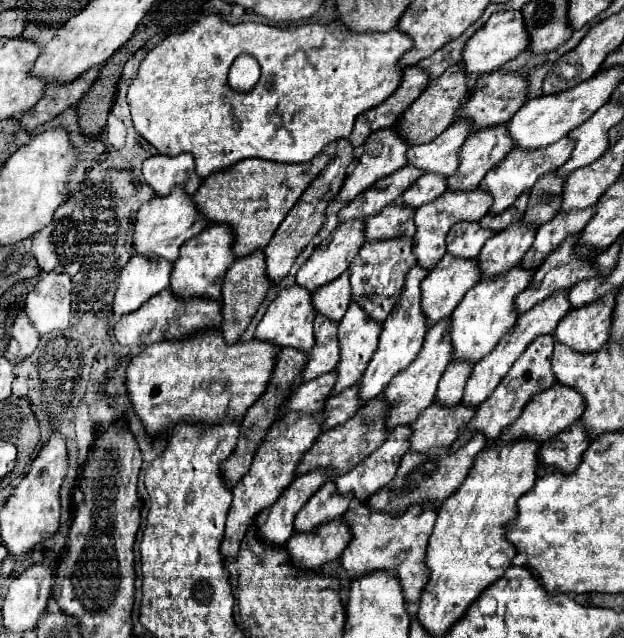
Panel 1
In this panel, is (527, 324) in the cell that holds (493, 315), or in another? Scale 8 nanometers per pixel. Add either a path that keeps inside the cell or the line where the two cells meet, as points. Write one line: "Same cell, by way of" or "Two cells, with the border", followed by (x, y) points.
Two cells, with the border (473, 364), (476, 364), (494, 350), (500, 339), (514, 326), (514, 323), (518, 320), (518, 314)

